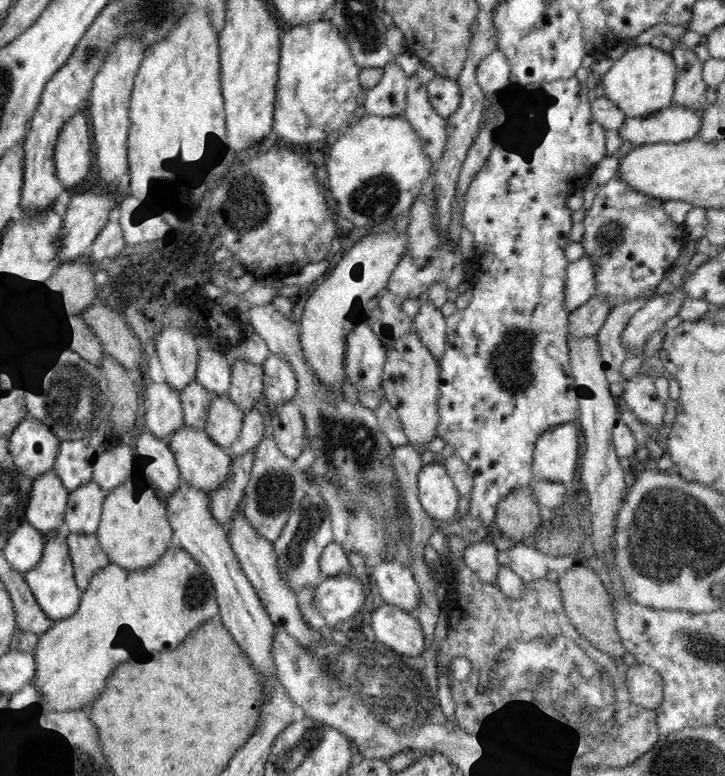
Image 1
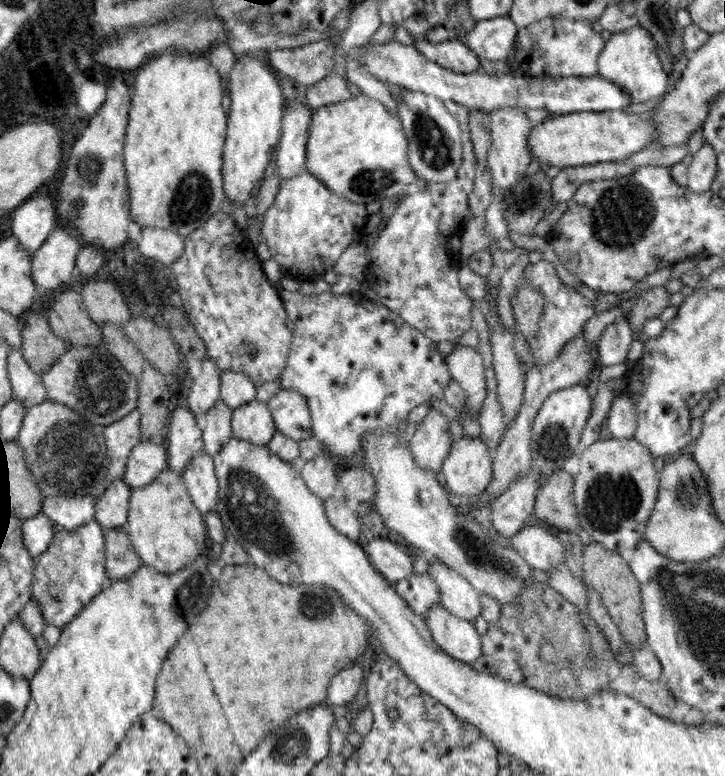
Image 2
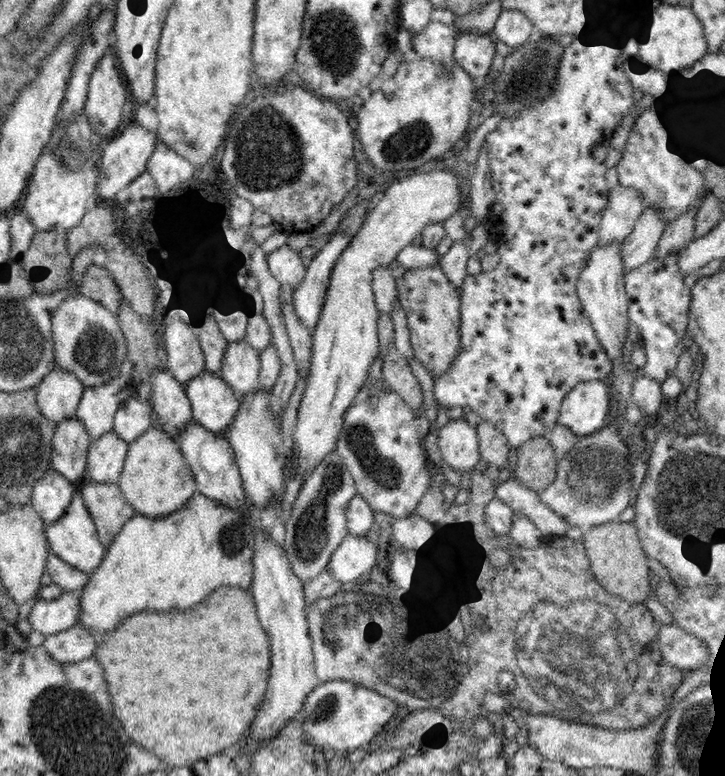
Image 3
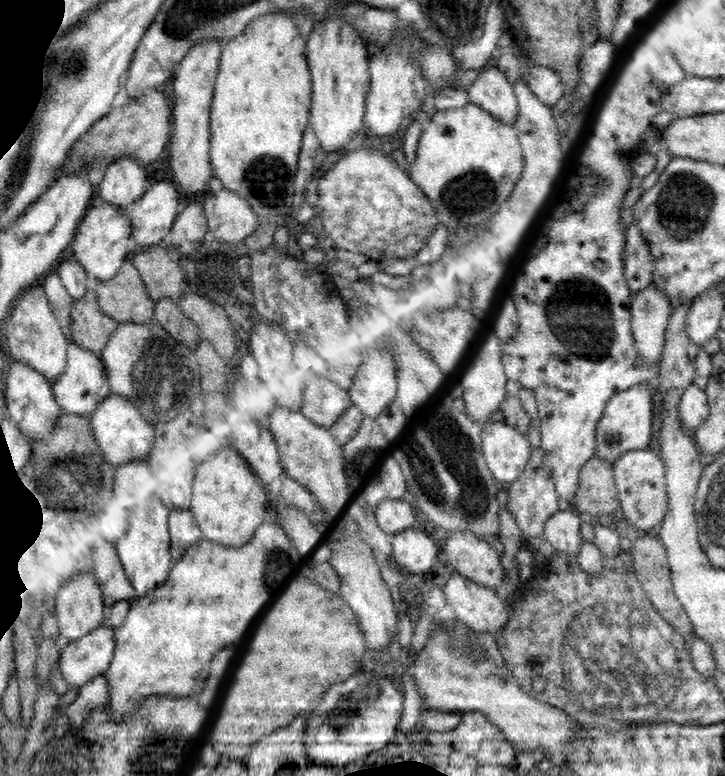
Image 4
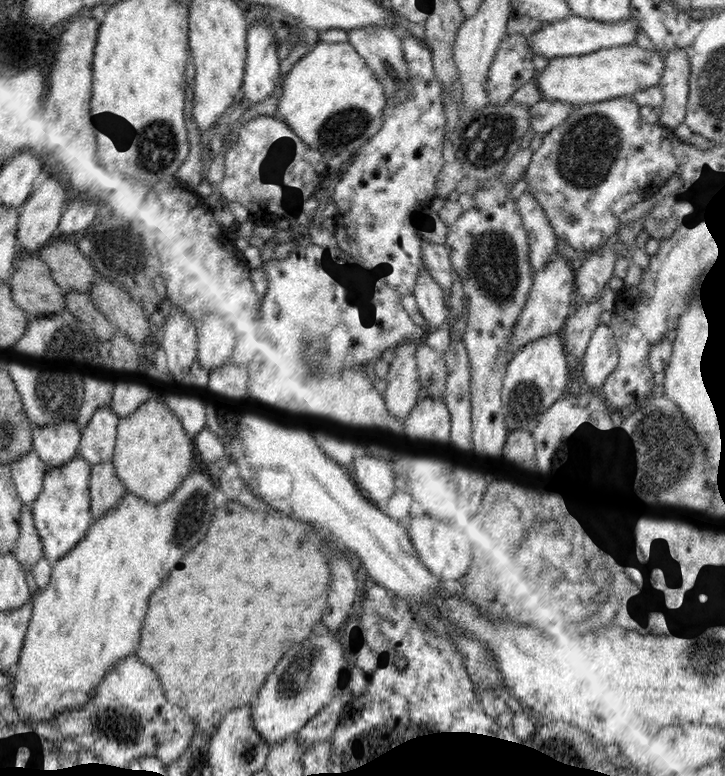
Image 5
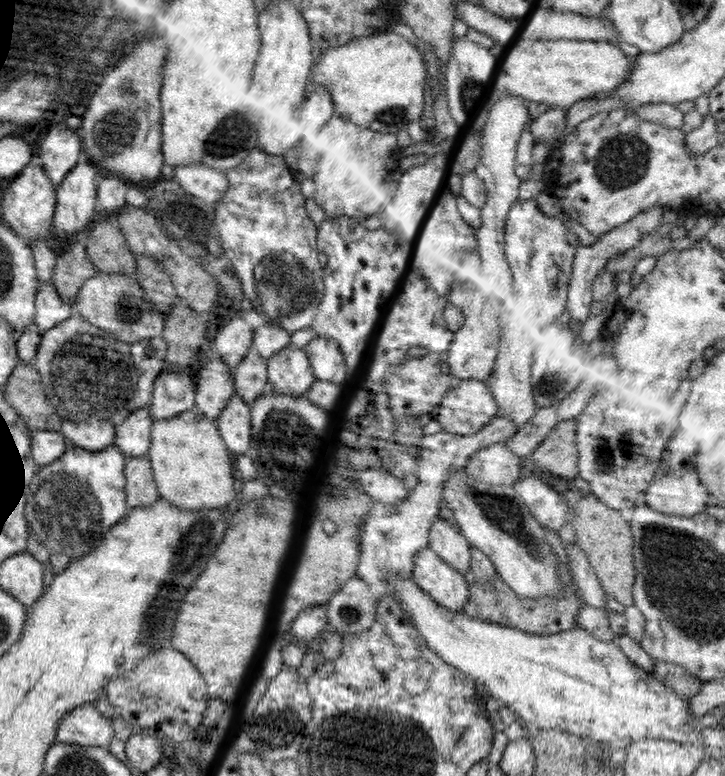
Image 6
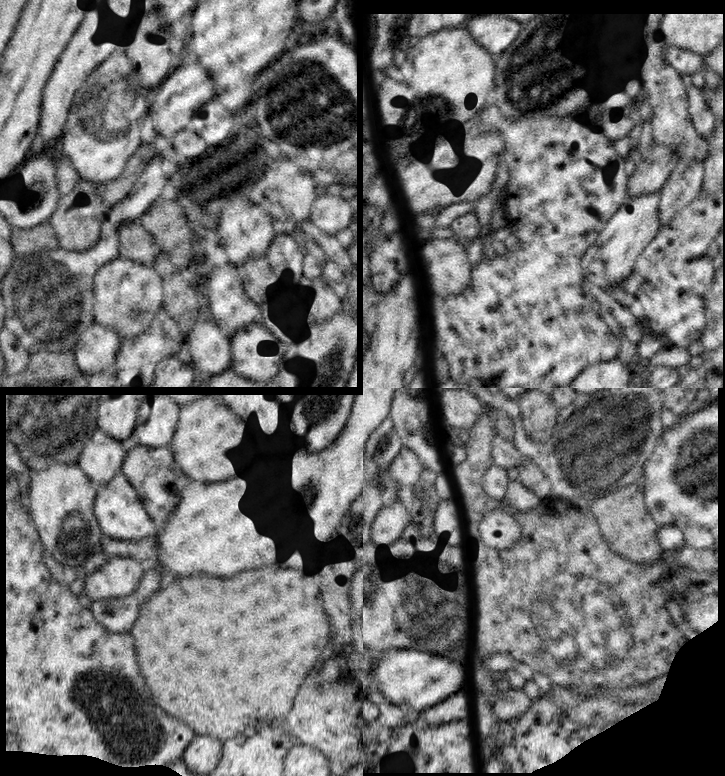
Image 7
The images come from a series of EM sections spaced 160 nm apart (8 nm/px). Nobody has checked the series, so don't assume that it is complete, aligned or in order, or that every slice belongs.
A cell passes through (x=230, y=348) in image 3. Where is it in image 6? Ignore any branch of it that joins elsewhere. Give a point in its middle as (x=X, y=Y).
(x=290, y=373)

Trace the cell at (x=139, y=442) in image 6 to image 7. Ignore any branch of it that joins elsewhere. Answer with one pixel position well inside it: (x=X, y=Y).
(x=158, y=415)

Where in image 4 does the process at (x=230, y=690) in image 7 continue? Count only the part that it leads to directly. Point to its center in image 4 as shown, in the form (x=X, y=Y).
(x=261, y=655)

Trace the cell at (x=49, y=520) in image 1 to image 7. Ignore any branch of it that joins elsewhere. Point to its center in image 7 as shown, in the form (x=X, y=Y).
(x=119, y=406)

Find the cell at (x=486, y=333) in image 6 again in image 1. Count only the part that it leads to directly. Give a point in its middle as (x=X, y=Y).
(x=430, y=323)

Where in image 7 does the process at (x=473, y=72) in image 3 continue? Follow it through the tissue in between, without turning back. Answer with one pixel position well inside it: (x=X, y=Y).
(x=493, y=33)

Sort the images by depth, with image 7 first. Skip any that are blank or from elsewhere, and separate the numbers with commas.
7, 3, 1, 4, 5, 2, 6

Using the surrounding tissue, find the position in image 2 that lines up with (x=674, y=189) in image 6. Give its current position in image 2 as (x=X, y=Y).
(x=668, y=246)

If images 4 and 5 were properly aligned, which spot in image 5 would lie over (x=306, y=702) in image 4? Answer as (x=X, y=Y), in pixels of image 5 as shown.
(x=273, y=664)

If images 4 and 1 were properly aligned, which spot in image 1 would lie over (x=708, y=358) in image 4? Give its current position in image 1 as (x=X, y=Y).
(x=627, y=389)

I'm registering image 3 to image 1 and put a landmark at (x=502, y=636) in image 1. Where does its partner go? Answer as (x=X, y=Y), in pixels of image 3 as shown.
(x=521, y=593)

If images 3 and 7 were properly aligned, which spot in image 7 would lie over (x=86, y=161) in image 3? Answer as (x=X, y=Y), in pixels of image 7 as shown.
(x=119, y=123)

